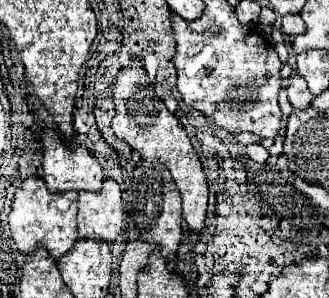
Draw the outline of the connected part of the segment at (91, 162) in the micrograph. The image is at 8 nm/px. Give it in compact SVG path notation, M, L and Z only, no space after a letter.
M60 135L44 137L42 169L44 169L44 181L52 193L62 193L62 191L98 193L104 183L104 173L98 159L86 147L68 147L64 141L60 141Z

